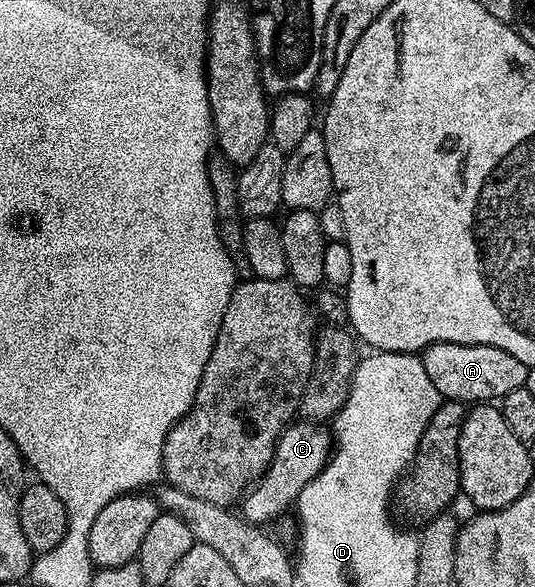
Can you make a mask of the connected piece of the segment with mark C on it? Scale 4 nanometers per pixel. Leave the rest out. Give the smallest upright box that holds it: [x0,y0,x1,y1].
[240,418,332,525]

